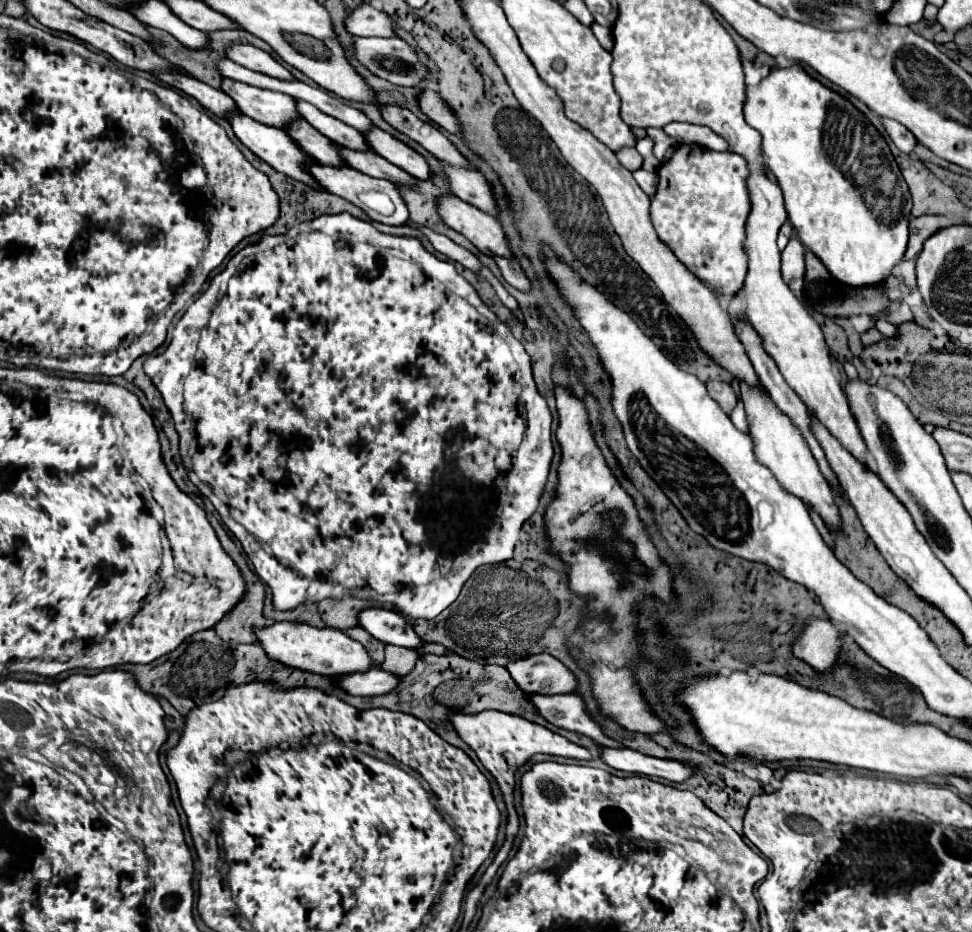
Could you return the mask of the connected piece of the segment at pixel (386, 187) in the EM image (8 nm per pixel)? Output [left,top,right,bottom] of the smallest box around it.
[311,165,409,225]

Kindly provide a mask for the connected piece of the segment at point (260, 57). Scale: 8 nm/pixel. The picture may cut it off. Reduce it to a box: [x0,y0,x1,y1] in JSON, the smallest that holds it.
[227,45,295,79]

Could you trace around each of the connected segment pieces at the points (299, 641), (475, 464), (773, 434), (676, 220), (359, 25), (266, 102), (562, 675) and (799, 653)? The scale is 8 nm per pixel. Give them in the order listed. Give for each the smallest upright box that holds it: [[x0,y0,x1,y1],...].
[[255,623,373,677],[143,213,553,619],[739,383,839,527],[651,143,751,297],[345,3,397,37],[223,79,303,127],[507,655,577,695],[793,619,839,671]]

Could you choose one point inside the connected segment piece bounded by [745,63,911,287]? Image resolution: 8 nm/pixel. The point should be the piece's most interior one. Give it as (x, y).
(807, 129)

